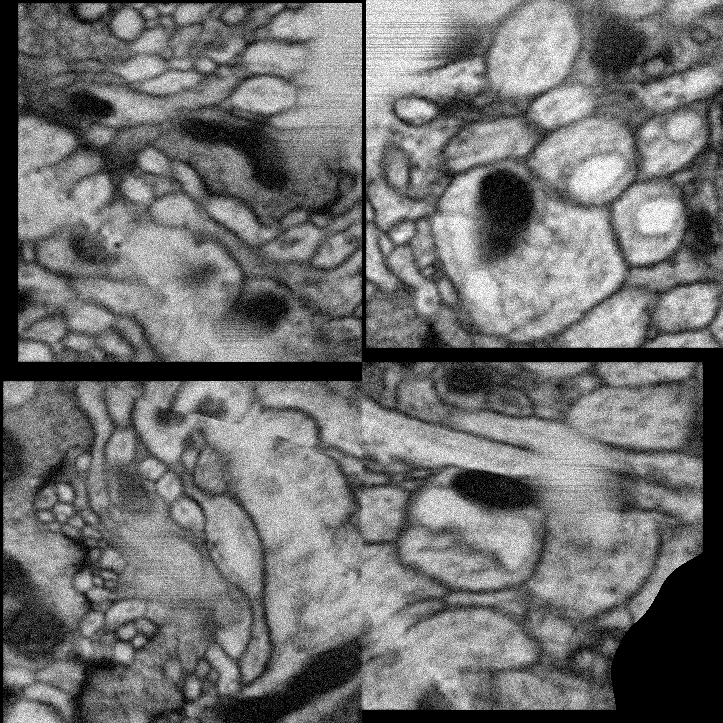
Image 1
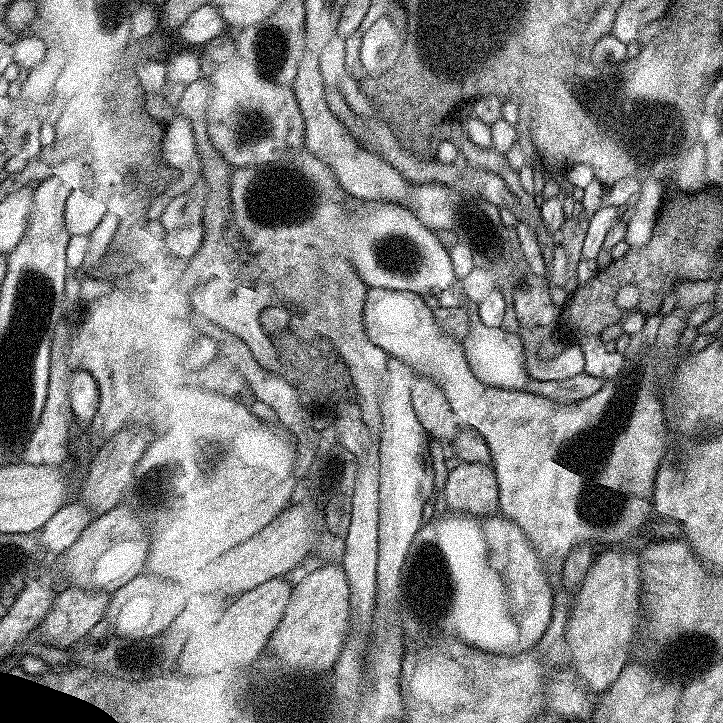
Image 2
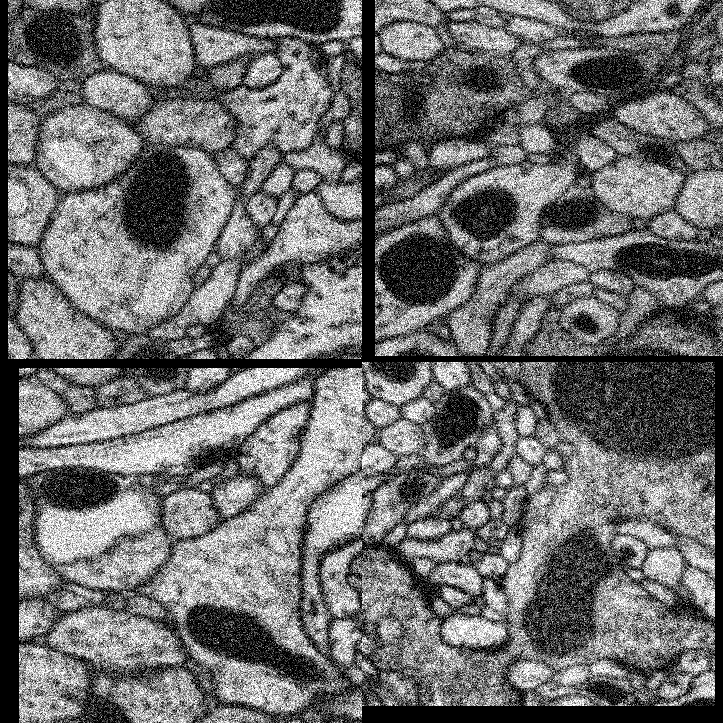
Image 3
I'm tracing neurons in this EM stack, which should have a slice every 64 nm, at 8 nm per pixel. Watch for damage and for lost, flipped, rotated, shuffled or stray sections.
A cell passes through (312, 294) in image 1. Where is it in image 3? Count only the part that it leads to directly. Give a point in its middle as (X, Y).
(304, 234)

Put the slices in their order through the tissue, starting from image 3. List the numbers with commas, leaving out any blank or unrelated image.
3, 2, 1

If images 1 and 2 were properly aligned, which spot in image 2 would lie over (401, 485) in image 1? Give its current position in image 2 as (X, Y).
(442, 501)

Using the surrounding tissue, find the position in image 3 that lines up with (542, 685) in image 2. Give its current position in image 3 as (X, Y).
(27, 589)

